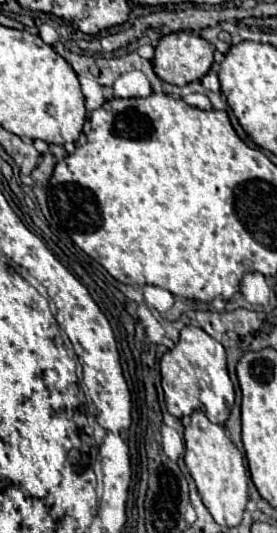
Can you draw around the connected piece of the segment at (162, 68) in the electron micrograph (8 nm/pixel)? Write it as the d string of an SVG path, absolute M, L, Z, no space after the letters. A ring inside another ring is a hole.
M184 31L162 35L154 47L154 73L174 85L184 85L202 79L214 61L214 47L198 37Z

